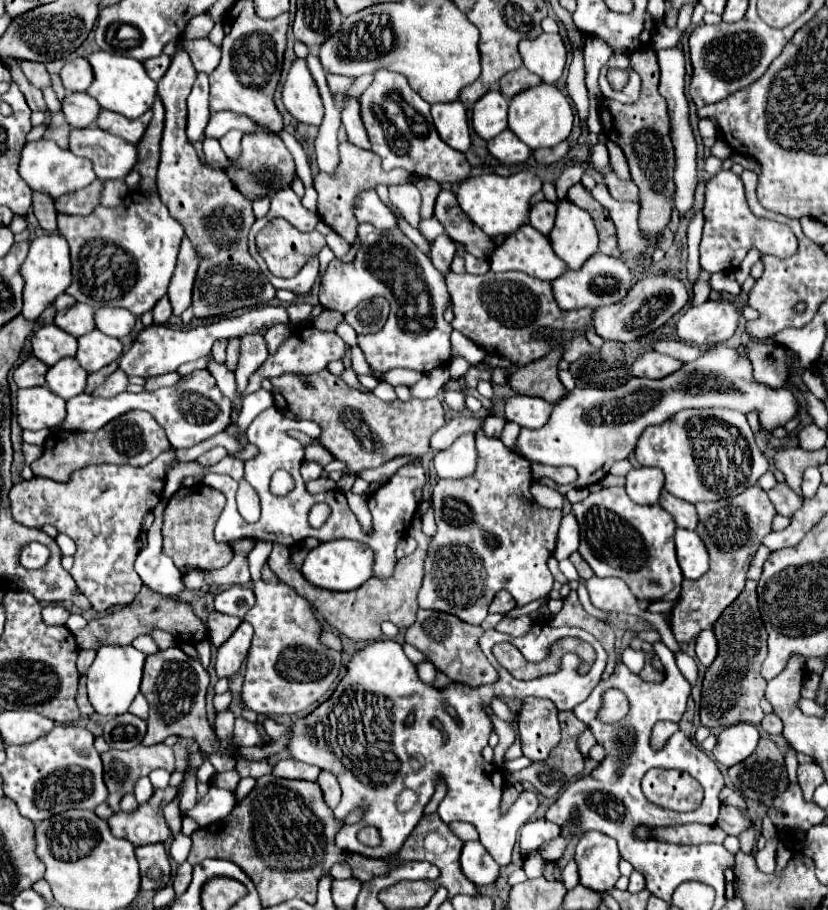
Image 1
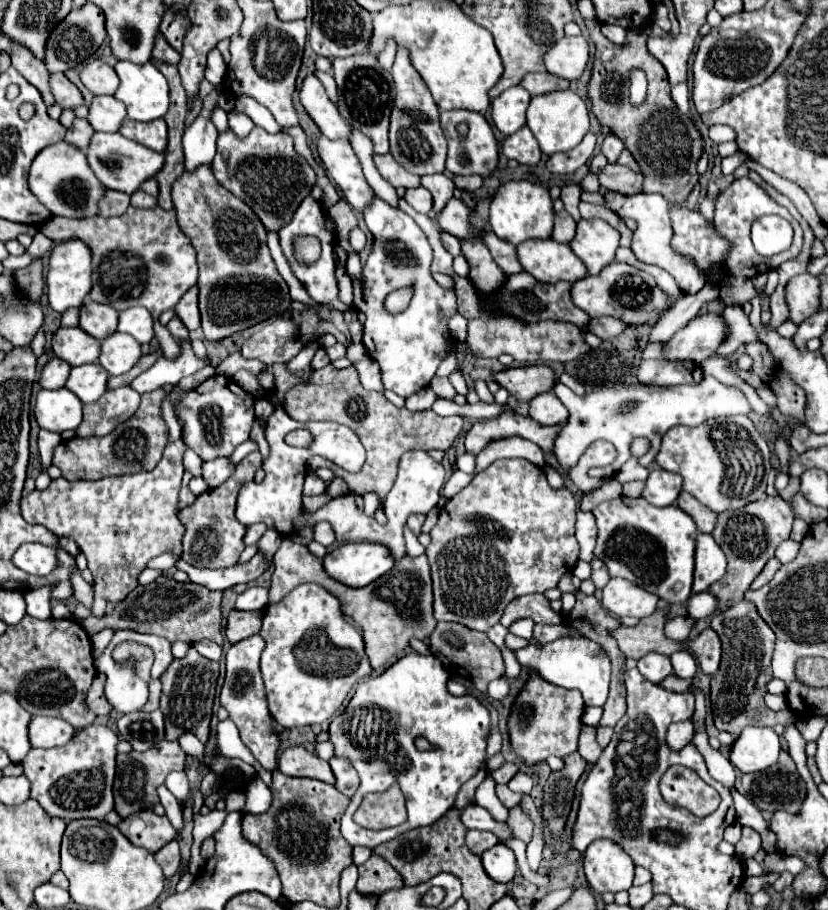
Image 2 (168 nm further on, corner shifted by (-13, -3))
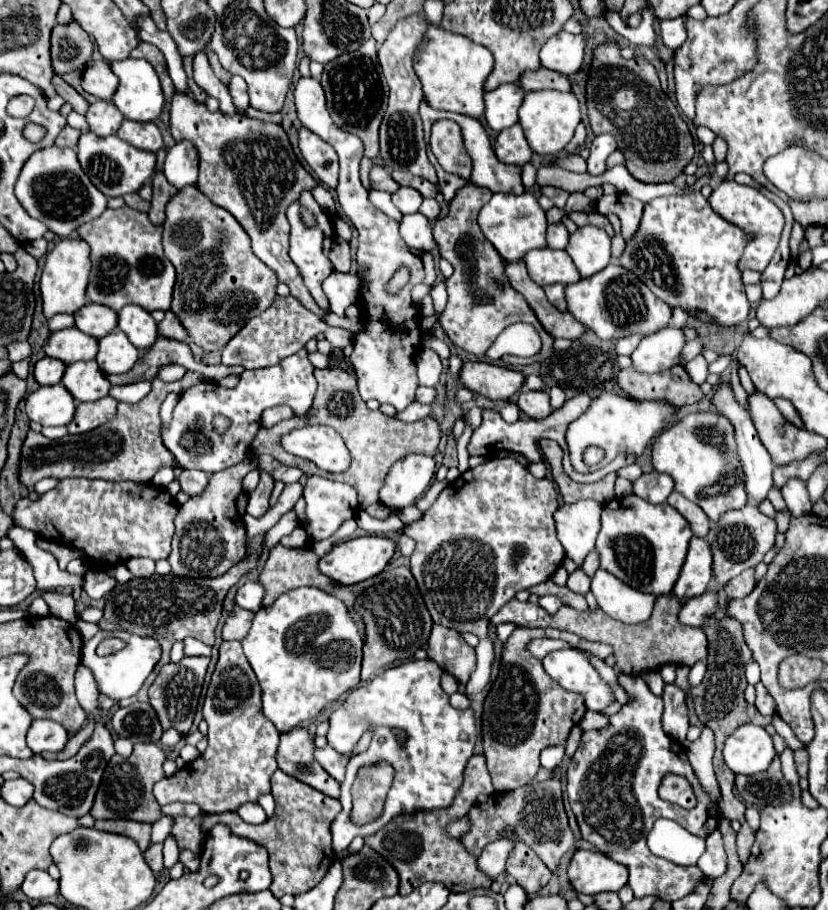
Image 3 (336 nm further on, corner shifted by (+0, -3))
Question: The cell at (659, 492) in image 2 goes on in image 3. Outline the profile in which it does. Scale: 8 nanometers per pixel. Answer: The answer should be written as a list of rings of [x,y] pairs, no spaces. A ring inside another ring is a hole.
[[[653,470],[649,474],[639,476],[633,482],[633,492],[651,504],[663,504],[667,502],[667,496],[673,492],[673,478],[669,474]]]

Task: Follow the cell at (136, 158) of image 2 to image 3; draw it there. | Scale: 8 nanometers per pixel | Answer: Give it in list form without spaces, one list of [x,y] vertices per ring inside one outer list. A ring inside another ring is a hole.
[[[85,132],[79,138],[77,154],[83,172],[89,176],[95,188],[99,188],[105,196],[125,196],[129,192],[137,192],[155,172],[155,154],[147,150],[139,150],[131,144],[125,144],[117,136],[95,136],[93,132]]]

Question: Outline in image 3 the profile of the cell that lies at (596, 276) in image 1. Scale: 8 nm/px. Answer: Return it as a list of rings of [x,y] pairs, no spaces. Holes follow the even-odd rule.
[[[611,262],[591,278],[581,278],[575,284],[567,284],[565,300],[569,312],[585,328],[593,330],[601,340],[619,340],[637,332],[647,336],[661,330],[671,318],[671,308],[661,302],[631,270],[625,270],[615,262]]]

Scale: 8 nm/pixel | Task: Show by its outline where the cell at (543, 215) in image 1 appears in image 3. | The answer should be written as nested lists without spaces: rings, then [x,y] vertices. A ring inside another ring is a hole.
[[[561,222],[547,226],[547,246],[549,248],[565,248],[567,242],[569,242],[569,232]]]

